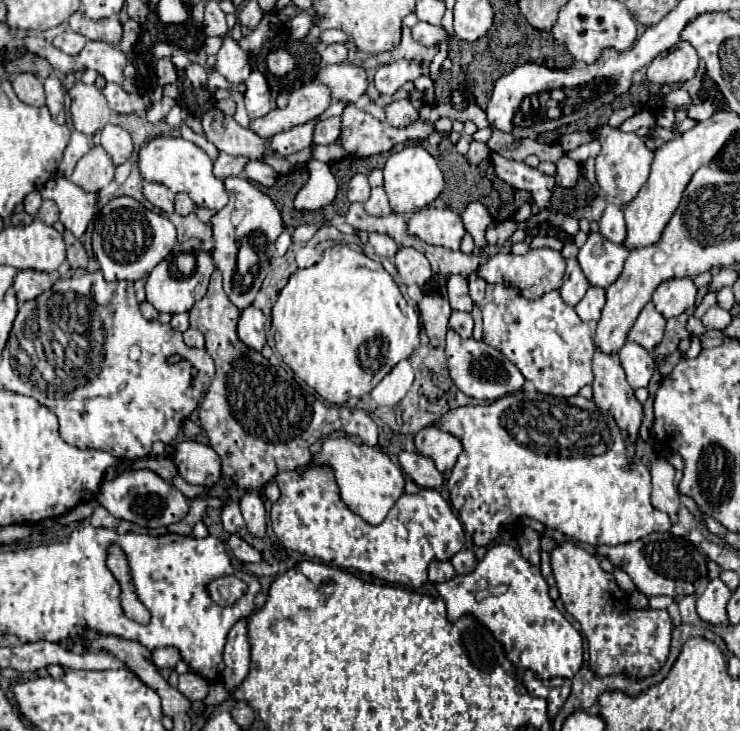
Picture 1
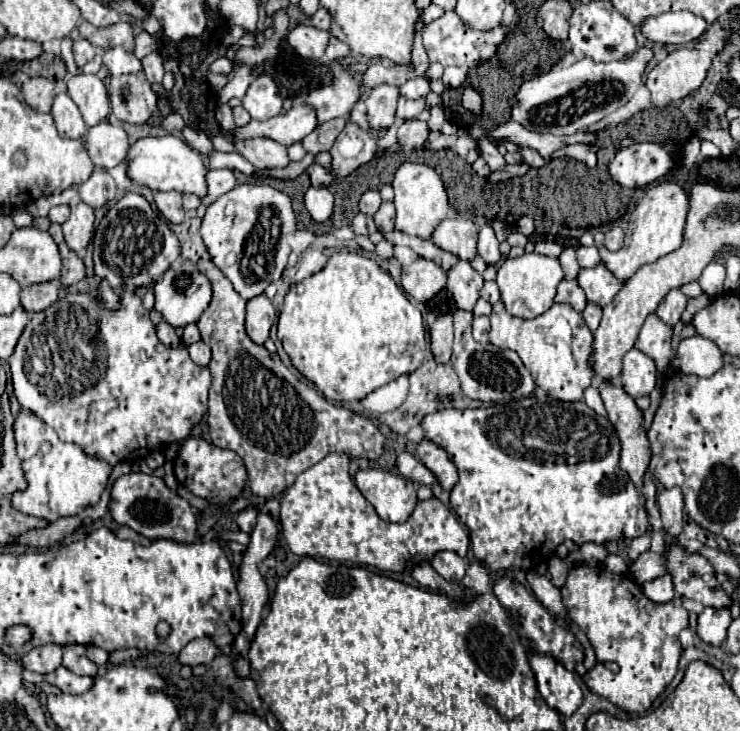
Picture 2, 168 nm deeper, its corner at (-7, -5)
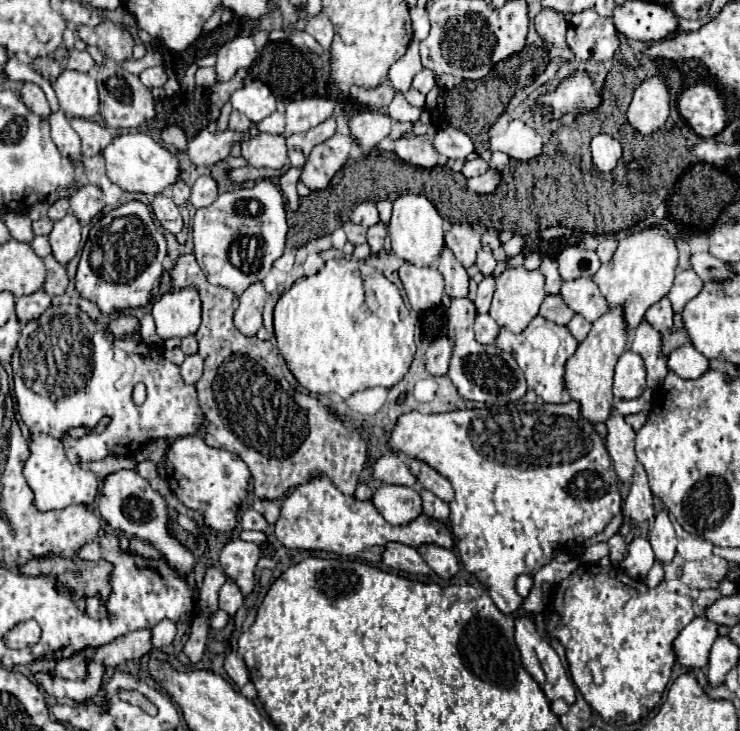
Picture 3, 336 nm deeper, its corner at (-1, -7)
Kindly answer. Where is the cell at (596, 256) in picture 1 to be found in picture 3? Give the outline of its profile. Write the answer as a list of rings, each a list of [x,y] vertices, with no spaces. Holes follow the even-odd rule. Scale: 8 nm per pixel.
[[[590,278],[564,282],[560,288],[560,296],[576,314],[584,316],[590,322],[598,320],[604,312],[608,312],[608,306],[602,294],[598,292],[596,284]]]

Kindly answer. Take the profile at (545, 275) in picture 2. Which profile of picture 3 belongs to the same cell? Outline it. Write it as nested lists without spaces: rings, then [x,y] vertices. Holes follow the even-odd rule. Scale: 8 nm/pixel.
[[[524,266],[504,270],[496,278],[496,292],[494,292],[494,300],[492,300],[492,306],[490,306],[490,316],[498,322],[498,326],[508,328],[510,332],[522,332],[530,324],[530,320],[538,314],[544,298],[546,298],[544,276],[538,270],[530,272]]]

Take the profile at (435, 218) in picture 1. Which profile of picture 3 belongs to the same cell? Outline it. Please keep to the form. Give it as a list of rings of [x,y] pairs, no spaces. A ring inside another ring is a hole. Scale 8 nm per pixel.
[[[454,224],[452,230],[446,232],[444,240],[464,268],[470,268],[476,262],[478,248],[482,248],[482,244],[478,244],[478,234],[474,230],[468,230],[462,224]]]

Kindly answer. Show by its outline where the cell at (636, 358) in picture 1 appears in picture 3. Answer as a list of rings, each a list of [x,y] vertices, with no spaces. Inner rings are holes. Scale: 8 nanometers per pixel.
[[[626,350],[616,364],[612,392],[616,398],[632,400],[632,398],[638,398],[644,390],[646,390],[644,362],[640,360],[638,354],[634,354],[632,350]]]

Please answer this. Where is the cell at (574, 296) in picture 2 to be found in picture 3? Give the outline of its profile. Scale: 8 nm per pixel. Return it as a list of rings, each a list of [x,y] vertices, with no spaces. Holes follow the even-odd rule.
[[[558,294],[556,296],[546,296],[538,314],[542,318],[546,318],[550,322],[556,322],[556,324],[562,324],[562,326],[566,326],[574,316],[574,312],[564,304],[564,300]]]

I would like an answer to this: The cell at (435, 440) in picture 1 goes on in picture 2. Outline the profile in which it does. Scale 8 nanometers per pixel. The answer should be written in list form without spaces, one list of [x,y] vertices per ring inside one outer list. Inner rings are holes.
[[[422,440],[418,444],[416,452],[418,452],[420,462],[428,470],[432,470],[432,474],[436,476],[436,480],[440,482],[440,486],[444,490],[452,490],[452,486],[458,480],[458,472],[456,472],[456,466],[454,466],[450,454],[442,446],[438,446],[438,444],[430,442],[430,440]]]

